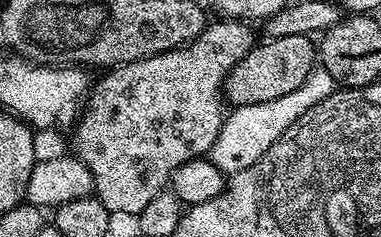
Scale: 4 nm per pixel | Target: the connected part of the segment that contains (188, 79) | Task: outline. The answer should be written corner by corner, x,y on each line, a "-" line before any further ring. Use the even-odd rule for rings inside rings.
218,18
215,21
215,24
214,21
207,23
205,30
190,44
111,67
91,87
84,101
85,111
79,115
73,129
72,152
84,162
84,166
88,166
88,170
92,170
93,195
111,214
119,212
122,216
137,217
144,206
169,185
177,168
189,160
205,157
216,142
224,119
222,104
226,75
238,60
250,53
256,37
250,29
253,27
245,20

